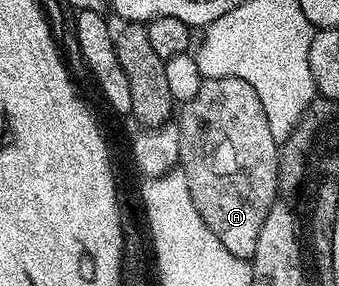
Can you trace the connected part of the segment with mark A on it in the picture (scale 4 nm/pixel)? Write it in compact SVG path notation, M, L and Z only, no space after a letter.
M206 78L194 98L179 107L178 125L178 166L186 176L198 216L206 220L206 228L214 232L230 256L251 260L266 212L278 201L280 189L281 147L270 136L262 100L241 78Z

